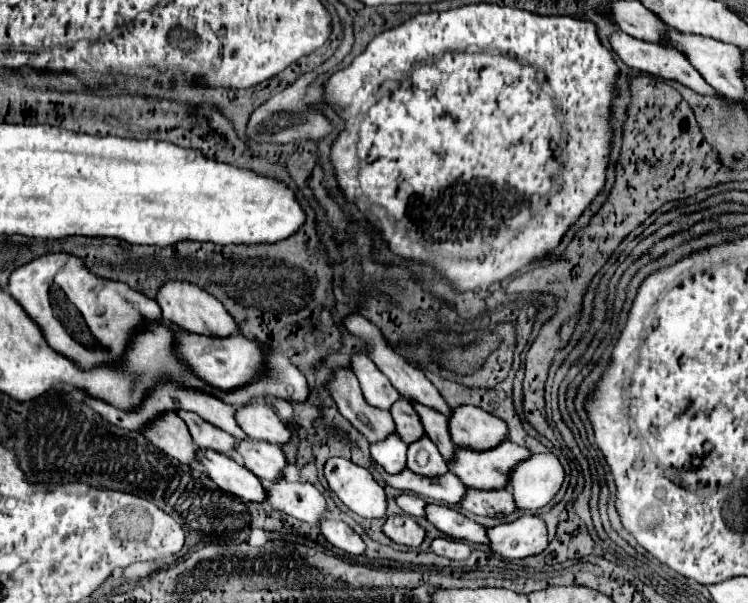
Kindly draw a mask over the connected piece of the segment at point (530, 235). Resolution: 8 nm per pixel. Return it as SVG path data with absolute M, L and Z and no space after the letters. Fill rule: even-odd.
M470 4L464 8L456 8L456 10L446 10L446 12L416 14L402 26L376 36L370 42L370 46L360 56L356 56L348 68L332 74L326 84L326 98L332 104L342 106L342 110L338 112L346 120L346 130L338 136L338 140L334 141L330 154L333 168L340 169L336 171L343 176L343 181L346 175L347 186L346 188L340 187L340 189L347 200L354 200L360 212L364 212L364 215L369 217L368 222L372 226L383 231L383 237L394 254L405 259L419 260L420 266L431 267L436 275L448 278L450 284L458 290L474 290L474 288L496 284L502 278L512 276L522 266L528 266L540 260L542 256L546 256L550 250L554 250L560 244L568 226L588 208L592 198L602 190L612 143L612 132L608 124L610 122L610 98L614 94L612 70L618 72L618 66L612 54L600 44L596 36L596 26L592 22L574 20L568 16L536 16L526 10L498 6L498 4ZM526 64L530 64L534 70L537 70L546 83L540 84L534 78L534 70L530 70L530 66ZM384 80L390 80L390 82L404 80L404 82L398 90L382 98L378 90L384 84ZM382 206L388 210L392 218L400 220L398 222L400 226L405 227L403 229L397 227ZM407 231L414 232L414 248L412 248L412 239L406 236Z

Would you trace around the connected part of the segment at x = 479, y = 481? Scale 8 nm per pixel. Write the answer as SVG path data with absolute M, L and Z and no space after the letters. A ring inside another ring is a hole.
M510 440L502 442L494 450L486 450L486 454L474 454L474 450L458 450L458 458L450 472L458 474L458 478L476 490L500 490L506 488L512 468L530 458L532 452L524 446L518 446Z

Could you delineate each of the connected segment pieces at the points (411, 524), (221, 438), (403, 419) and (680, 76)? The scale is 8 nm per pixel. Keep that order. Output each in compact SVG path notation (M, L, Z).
M408 514L390 516L384 524L384 534L396 544L410 548L418 548L426 538L426 530Z
M178 412L178 416L188 424L190 434L194 438L194 444L202 450L214 450L226 456L232 456L236 450L238 440L230 434L226 434L224 430L218 430L216 426L210 426L208 422L202 422L202 418L198 418L196 414L190 412Z
M398 400L394 406L392 406L392 418L396 422L396 430L398 430L398 436L406 442L406 444L412 444L412 442L418 442L426 432L424 432L424 426L420 422L420 416L416 414L414 406L406 400Z
M614 32L610 36L610 46L612 50L620 56L620 60L634 68L634 70L640 70L640 72L648 72L648 74L654 74L654 76L660 76L660 78L670 78L670 80L676 80L688 88L692 88L694 92L700 92L700 94L718 94L716 90L710 90L710 86L706 86L706 82L702 82L702 78L698 78L698 72L690 66L690 62L686 62L686 58L682 58L676 50L670 50L666 46L660 46L660 44L654 44L654 42L644 42L644 40L638 40L638 38L632 38L628 34L622 34L622 32Z

